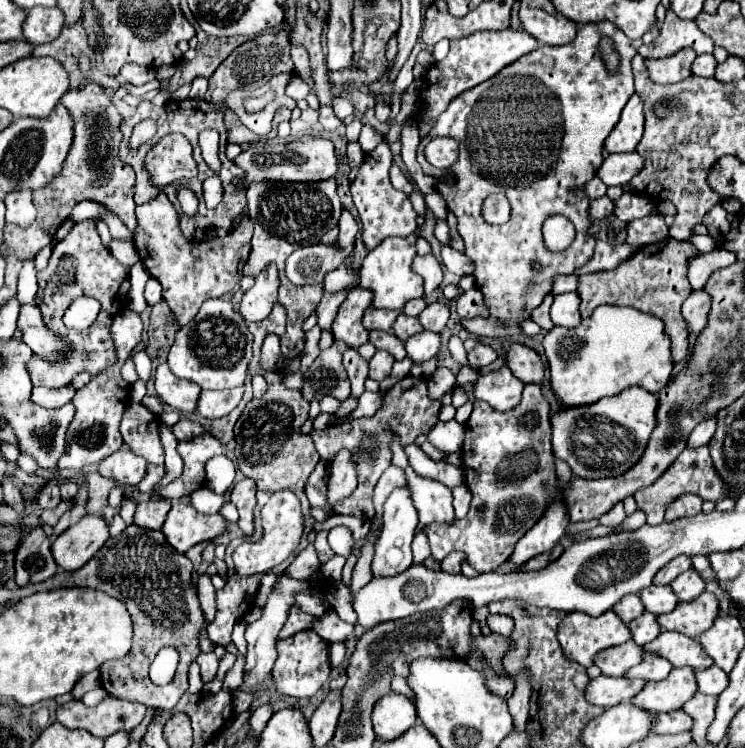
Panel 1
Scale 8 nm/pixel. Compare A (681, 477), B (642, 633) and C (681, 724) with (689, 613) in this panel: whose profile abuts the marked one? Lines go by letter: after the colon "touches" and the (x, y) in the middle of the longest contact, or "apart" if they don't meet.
A: apart
B: touches (659, 622)
C: apart

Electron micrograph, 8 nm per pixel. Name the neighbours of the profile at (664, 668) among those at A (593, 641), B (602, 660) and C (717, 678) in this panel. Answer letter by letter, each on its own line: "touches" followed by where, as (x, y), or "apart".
A: apart
B: touches (636, 664)
C: apart

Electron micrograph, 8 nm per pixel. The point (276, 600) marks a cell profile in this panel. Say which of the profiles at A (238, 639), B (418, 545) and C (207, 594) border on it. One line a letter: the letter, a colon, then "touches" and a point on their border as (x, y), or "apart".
A: touches (245, 638)
B: apart
C: apart

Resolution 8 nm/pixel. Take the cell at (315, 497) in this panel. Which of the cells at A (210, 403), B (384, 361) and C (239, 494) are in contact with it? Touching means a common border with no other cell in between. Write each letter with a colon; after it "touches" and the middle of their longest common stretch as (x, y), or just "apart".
A: apart
B: apart
C: apart

